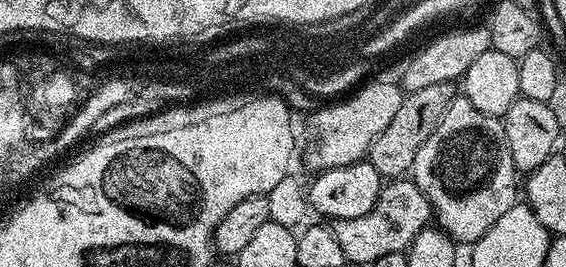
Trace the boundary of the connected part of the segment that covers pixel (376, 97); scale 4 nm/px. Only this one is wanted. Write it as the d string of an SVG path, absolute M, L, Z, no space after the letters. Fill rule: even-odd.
M396 80L372 81L362 84L344 99L322 104L325 106L315 110L313 118L309 123L307 121L307 129L309 125L313 132L309 161L314 165L314 170L347 167L356 161L366 160L371 143L375 143L375 139L379 139L379 135L383 135L383 130L391 124L391 118L398 113L399 103L403 103L405 93Z

